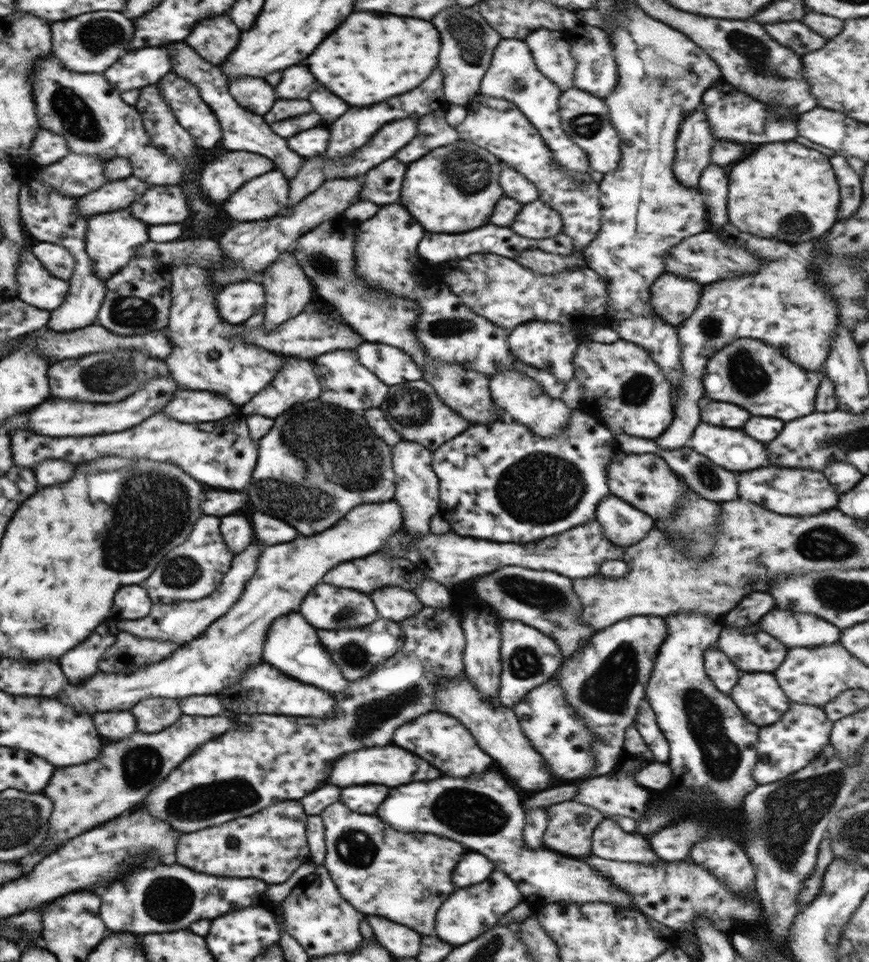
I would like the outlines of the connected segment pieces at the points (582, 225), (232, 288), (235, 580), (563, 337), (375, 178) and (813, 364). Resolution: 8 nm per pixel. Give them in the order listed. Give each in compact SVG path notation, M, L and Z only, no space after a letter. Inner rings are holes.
M480 94L466 108L466 118L455 127L459 138L485 148L533 182L541 201L561 216L562 232L574 240L574 247L586 248L596 238L601 226L599 184L592 180L589 172L572 174L555 163L552 151L544 144L539 132L513 103Z
M254 281L235 282L215 294L219 317L230 324L239 325L265 308L264 285Z
M250 543L244 550L234 556L231 567L223 576L217 590L211 596L196 600L179 600L170 604L153 603L151 611L146 618L140 620L120 620L116 628L118 632L128 632L138 638L149 638L150 640L167 640L169 643L183 645L198 638L215 620L224 616L229 608L239 599L246 588L246 582L256 572L257 560L261 555L260 544Z
M531 320L511 330L507 336L511 356L519 362L529 364L538 370L551 372L560 382L568 383L573 378L573 358L582 339L571 323L538 322Z
M390 158L378 168L372 168L364 176L364 188L358 193L357 200L370 200L374 204L396 204L400 202L400 186L404 180L406 164Z
M727 224L722 232L719 232L726 244L738 244L738 246L752 252L761 258L760 270L744 278L734 278L730 273L725 278L716 282L705 284L701 290L698 306L690 316L677 325L678 338L680 339L680 362L683 370L681 390L675 395L674 416L671 425L653 441L653 448L677 450L683 448L691 438L694 429L701 421L699 400L705 396L703 387L703 376L708 359L717 354L727 344L734 342L737 338L755 338L761 340L778 350L789 358L794 364L802 368L818 372L823 370L824 361L827 359L830 347L831 336L839 324L837 313L837 302L832 293L819 281L818 273L815 271L815 264L821 262L821 258L829 258L827 252L822 252L822 238L814 238L802 244L784 244L778 240L758 238L746 232L740 232L738 228Z

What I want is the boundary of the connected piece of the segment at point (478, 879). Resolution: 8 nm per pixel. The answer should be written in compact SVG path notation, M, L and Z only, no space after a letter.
M472 852L458 862L456 870L453 870L452 882L456 888L467 888L484 882L494 870L496 866L489 858Z

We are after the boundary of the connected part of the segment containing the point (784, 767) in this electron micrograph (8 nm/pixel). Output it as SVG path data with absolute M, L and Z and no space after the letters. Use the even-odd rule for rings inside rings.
M791 702L780 720L762 727L759 732L758 760L752 773L753 779L759 785L770 784L806 768L831 742L832 726L833 722L826 716L823 707Z

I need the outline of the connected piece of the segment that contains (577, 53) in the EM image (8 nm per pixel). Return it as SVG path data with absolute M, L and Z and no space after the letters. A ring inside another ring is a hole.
M579 23L562 34L564 40L570 43L570 52L575 60L573 87L605 99L614 90L619 79L611 36L601 28L586 23Z

